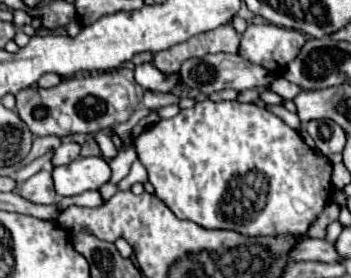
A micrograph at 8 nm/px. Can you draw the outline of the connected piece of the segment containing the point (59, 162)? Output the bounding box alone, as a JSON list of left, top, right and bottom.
[52,142,80,166]

